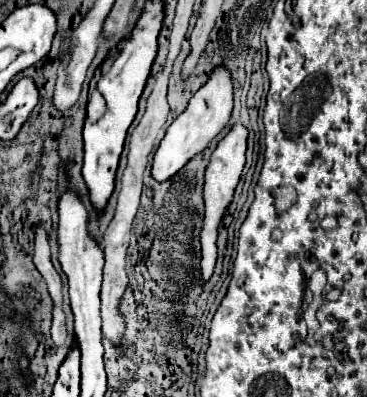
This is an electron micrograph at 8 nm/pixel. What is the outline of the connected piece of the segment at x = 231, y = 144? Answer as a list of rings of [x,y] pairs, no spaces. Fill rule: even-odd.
[[[237,123],[217,145],[217,149],[211,155],[209,167],[205,171],[205,189],[203,189],[203,197],[205,197],[205,223],[203,223],[203,231],[201,231],[201,247],[203,247],[203,259],[201,259],[201,277],[207,281],[213,273],[215,267],[215,259],[217,259],[217,225],[227,209],[227,205],[233,199],[235,187],[239,183],[241,171],[245,167],[245,149],[247,149],[247,129]]]

